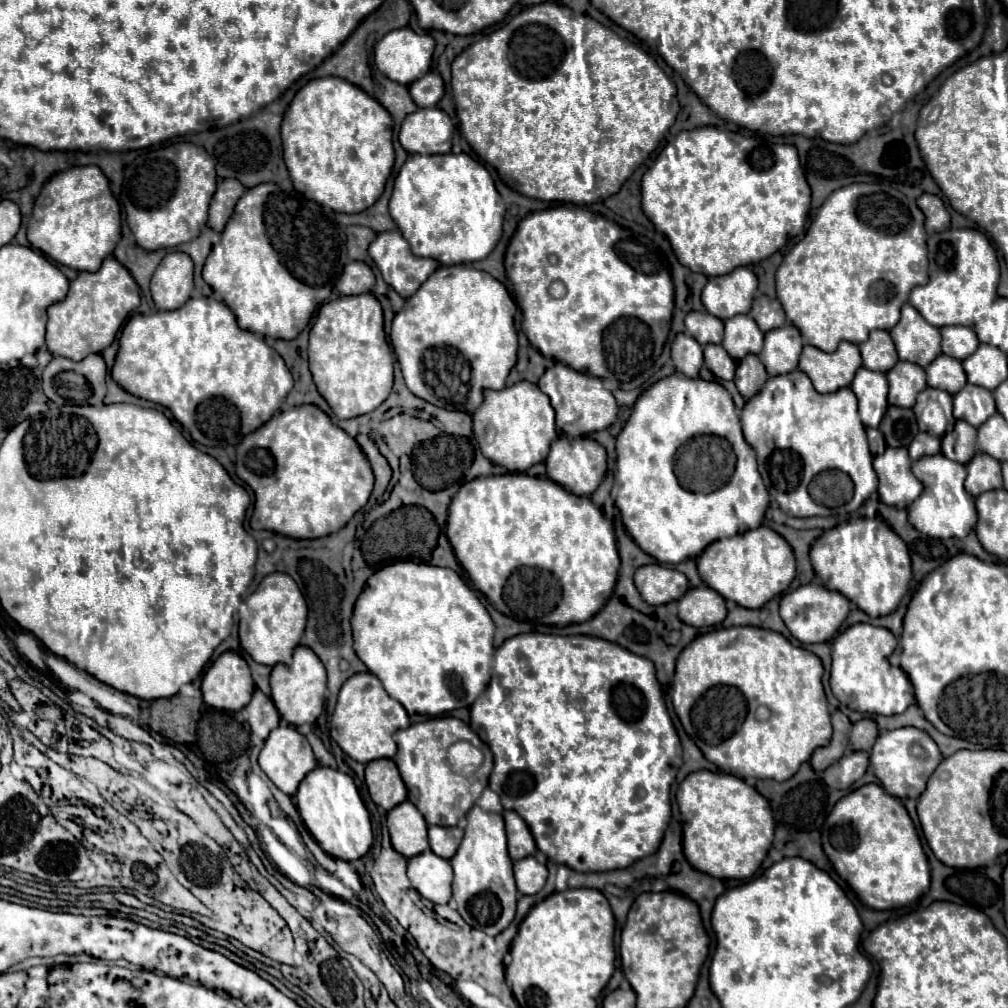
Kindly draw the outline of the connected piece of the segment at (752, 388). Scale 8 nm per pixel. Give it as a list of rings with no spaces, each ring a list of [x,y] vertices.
[[[745,356],[737,364],[735,384],[745,400],[755,396],[755,392],[759,392],[759,388],[763,388],[767,378],[769,378],[769,374],[757,356]]]

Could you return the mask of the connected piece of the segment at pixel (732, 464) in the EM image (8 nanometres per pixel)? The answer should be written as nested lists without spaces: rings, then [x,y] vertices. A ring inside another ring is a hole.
[[[681,374],[655,382],[635,402],[627,424],[617,436],[616,452],[615,506],[621,512],[621,520],[629,536],[639,544],[639,548],[643,548],[643,552],[663,564],[677,564],[689,558],[693,560],[715,540],[743,534],[751,528],[759,528],[763,522],[771,498],[759,476],[755,450],[741,434],[735,404],[719,382],[707,382],[701,378],[691,380]]]

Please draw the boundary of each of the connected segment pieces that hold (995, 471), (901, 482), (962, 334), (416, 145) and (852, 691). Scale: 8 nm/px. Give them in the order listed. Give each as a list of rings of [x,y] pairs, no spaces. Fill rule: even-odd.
[[[979,452],[969,464],[967,464],[967,480],[965,488],[971,496],[979,496],[987,490],[1003,488],[1003,478],[1001,478],[1001,464],[991,458],[989,454]]]
[[[887,448],[881,456],[873,458],[873,468],[879,476],[879,498],[887,506],[907,508],[907,504],[911,504],[911,500],[923,492],[923,484],[919,484],[911,472],[911,458],[907,448]]]
[[[945,326],[941,328],[941,336],[943,336],[943,344],[941,344],[943,354],[957,360],[965,360],[979,346],[975,332],[967,326]]]
[[[421,108],[409,114],[399,132],[401,146],[411,154],[447,154],[451,152],[453,122],[441,108]]]
[[[853,624],[833,640],[831,678],[833,696],[851,710],[865,714],[893,716],[903,714],[913,702],[913,686],[901,668],[891,666],[889,656],[897,646],[897,638],[887,628],[871,624]]]

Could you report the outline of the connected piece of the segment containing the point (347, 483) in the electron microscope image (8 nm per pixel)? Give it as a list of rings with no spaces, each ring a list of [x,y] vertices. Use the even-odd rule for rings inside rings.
[[[297,406],[277,412],[267,424],[245,436],[237,446],[237,476],[255,492],[255,510],[249,520],[253,530],[269,530],[289,538],[323,538],[343,528],[361,510],[373,490],[373,472],[359,444],[335,426],[317,406]]]

